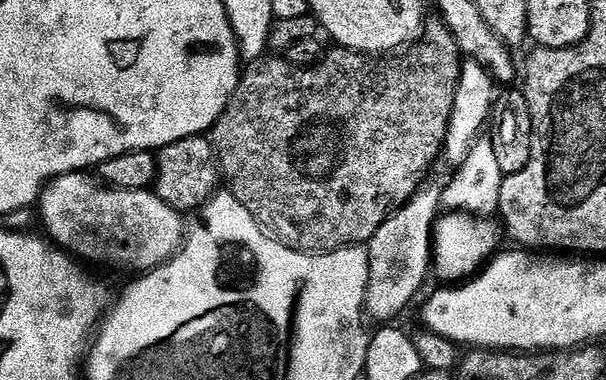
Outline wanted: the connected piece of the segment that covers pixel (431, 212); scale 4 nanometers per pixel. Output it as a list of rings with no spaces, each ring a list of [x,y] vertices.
[[[425,184],[404,206],[374,232],[366,249],[370,260],[370,276],[366,284],[364,309],[376,324],[388,324],[416,298],[434,266],[434,227],[442,214],[442,190]]]

